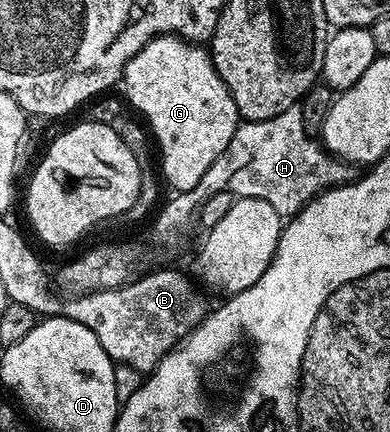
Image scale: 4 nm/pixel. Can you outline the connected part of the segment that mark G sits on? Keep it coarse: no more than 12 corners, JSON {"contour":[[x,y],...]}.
{"contour":[[159,35],[121,87],[193,189],[241,122],[210,50]]}

